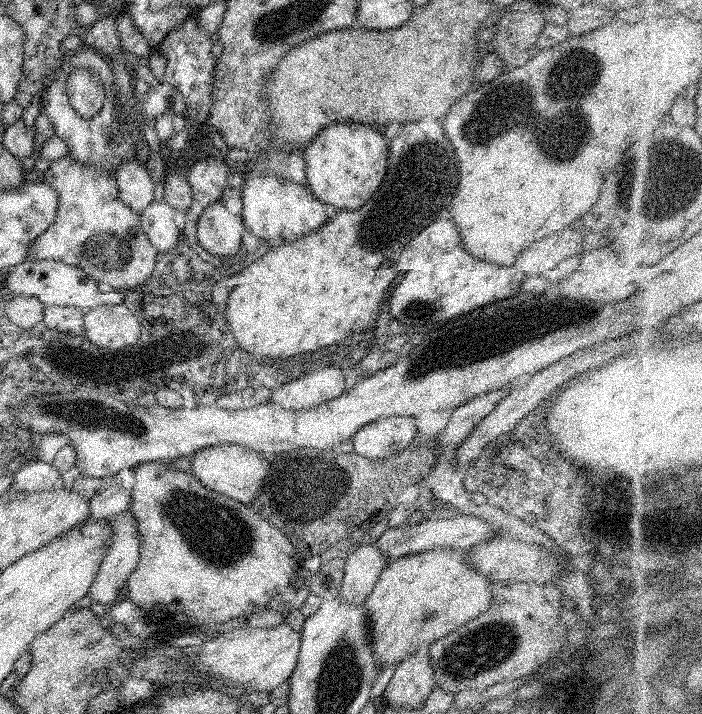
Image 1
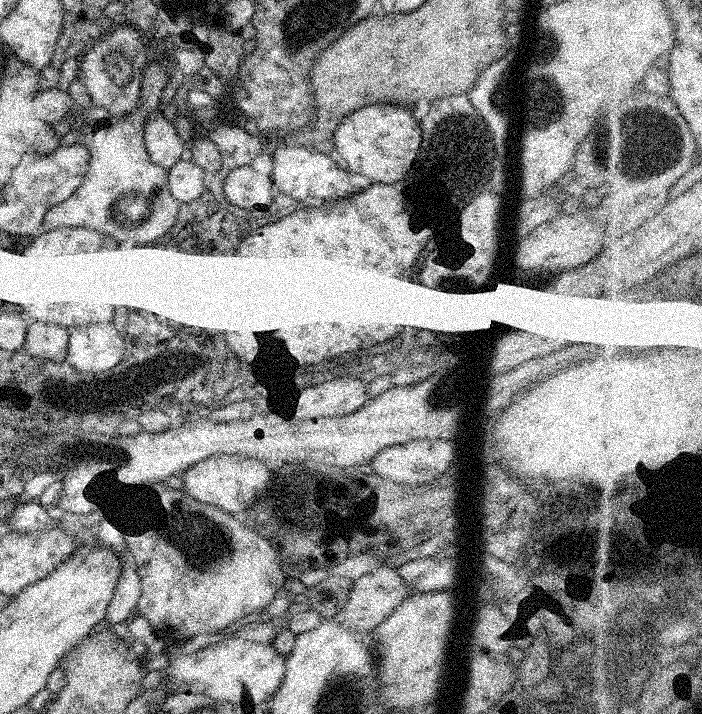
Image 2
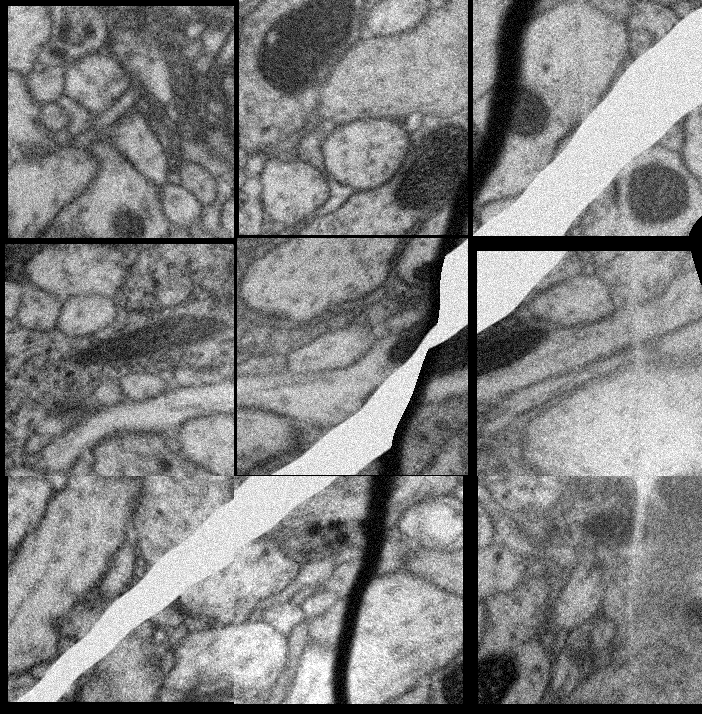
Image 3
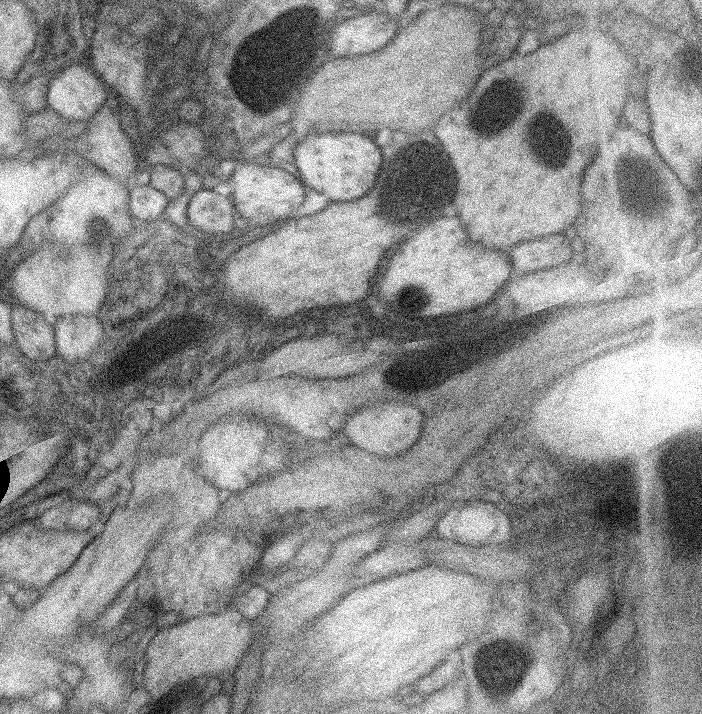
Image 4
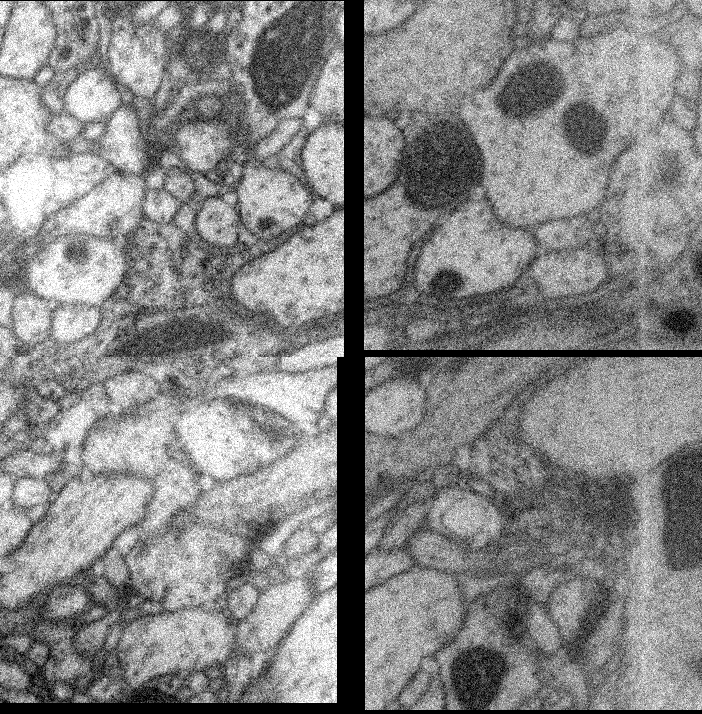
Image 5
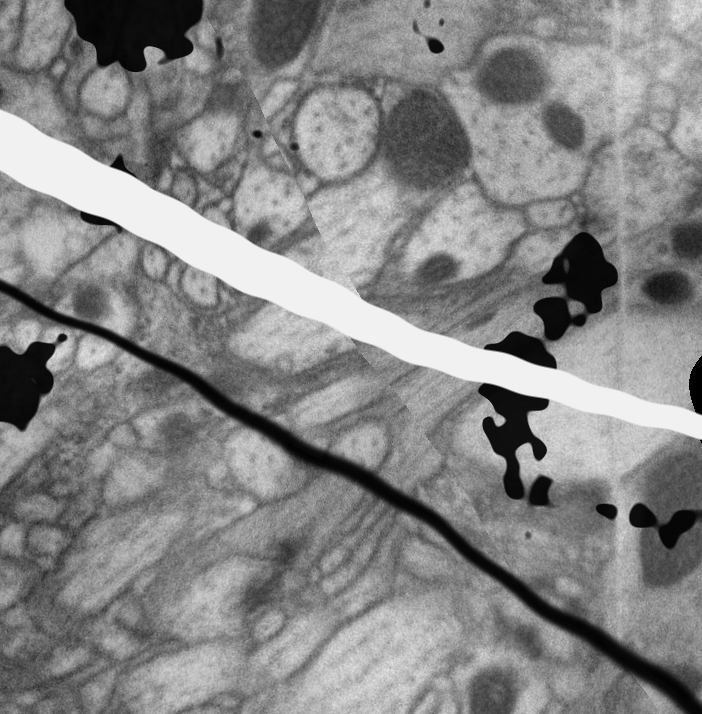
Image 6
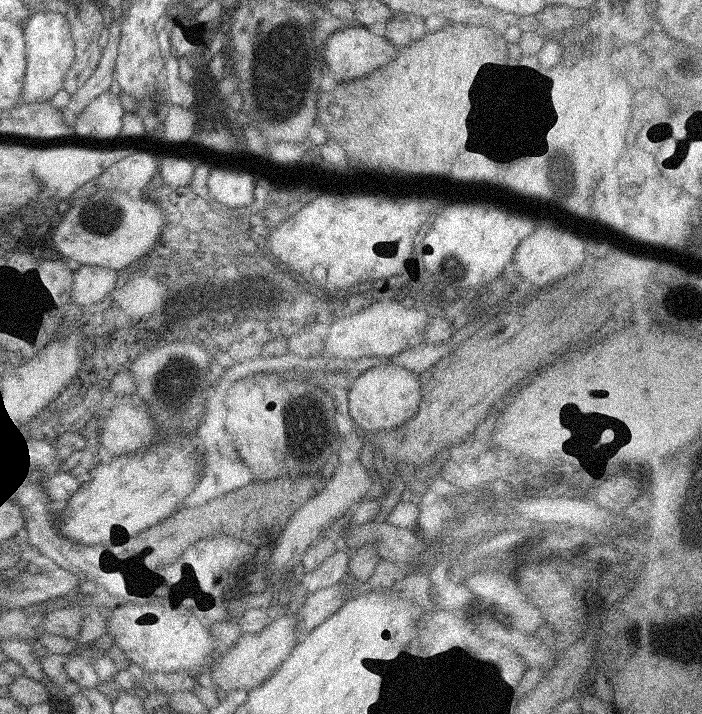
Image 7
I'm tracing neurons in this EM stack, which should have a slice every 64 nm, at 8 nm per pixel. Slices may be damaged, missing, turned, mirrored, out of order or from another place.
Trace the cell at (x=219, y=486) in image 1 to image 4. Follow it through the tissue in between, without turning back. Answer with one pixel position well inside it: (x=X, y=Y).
(x=233, y=456)

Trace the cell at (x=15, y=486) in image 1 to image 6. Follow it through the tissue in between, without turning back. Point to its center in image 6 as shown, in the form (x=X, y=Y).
(x=42, y=538)

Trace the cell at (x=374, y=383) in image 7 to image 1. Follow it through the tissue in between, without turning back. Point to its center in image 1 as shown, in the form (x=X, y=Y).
(x=391, y=436)

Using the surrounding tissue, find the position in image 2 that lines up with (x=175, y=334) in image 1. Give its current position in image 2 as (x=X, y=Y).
(x=164, y=353)

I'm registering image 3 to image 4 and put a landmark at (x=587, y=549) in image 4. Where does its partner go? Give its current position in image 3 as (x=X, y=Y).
(x=576, y=558)

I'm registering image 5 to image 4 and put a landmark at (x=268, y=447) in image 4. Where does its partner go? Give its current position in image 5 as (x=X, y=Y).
(x=256, y=435)

